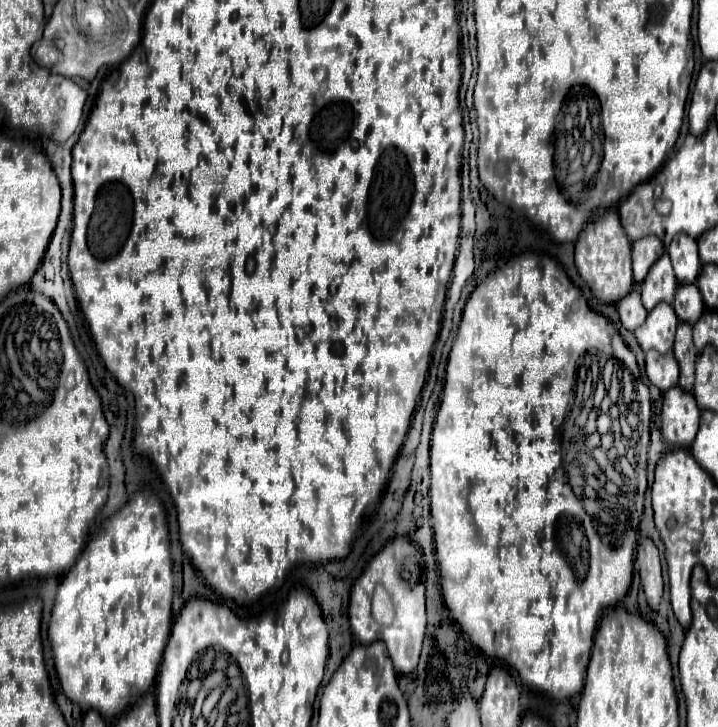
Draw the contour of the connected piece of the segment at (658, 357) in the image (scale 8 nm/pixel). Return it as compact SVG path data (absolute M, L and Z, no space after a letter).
M673 351L661 355L661 353L645 353L645 369L649 381L659 387L661 391L671 389L679 381L679 365L677 359L673 357Z

